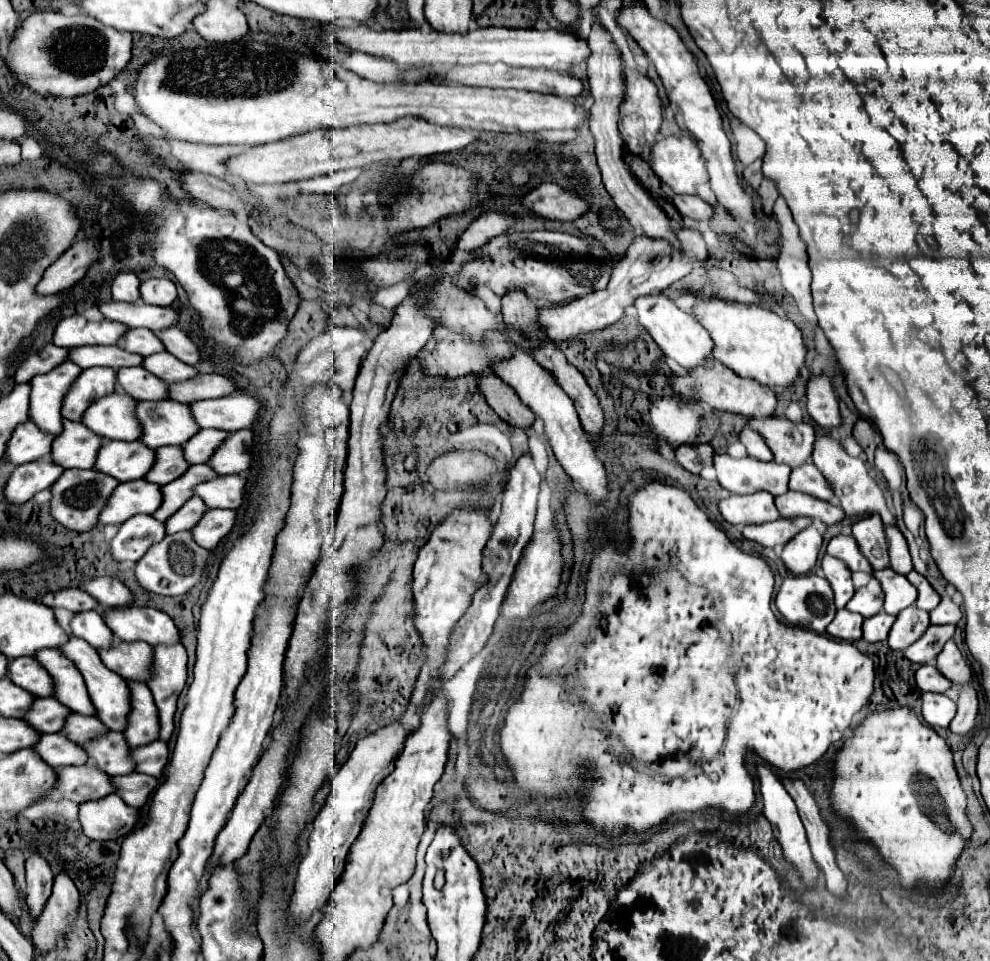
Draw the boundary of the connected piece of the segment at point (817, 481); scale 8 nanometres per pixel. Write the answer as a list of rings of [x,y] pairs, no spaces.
[[[804,463],[804,465],[796,467],[796,469],[792,469],[790,489],[808,493],[808,495],[824,499],[824,501],[828,501],[832,497],[832,489],[828,489],[826,479],[822,477],[822,473],[812,463]]]

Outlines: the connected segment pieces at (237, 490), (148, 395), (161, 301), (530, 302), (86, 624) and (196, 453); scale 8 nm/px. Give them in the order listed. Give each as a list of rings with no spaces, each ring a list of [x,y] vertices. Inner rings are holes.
[[[238,475],[214,477],[214,481],[206,481],[196,485],[194,495],[204,501],[204,505],[220,507],[220,509],[238,509],[242,503],[246,481]]]
[[[124,367],[116,371],[116,389],[136,401],[166,399],[166,383],[142,367]]]
[[[162,277],[162,279],[148,279],[140,285],[140,297],[148,305],[166,307],[176,299],[176,285]]]
[[[514,287],[502,297],[502,315],[504,315],[504,321],[510,323],[512,327],[532,333],[532,329],[536,329],[538,307],[534,299],[530,299],[524,293],[524,289]]]
[[[98,611],[76,613],[70,627],[72,627],[72,635],[88,641],[94,649],[110,647],[114,641],[110,629],[104,625],[104,619],[102,615],[98,615]]]
[[[200,429],[192,439],[188,439],[188,443],[182,445],[182,453],[184,459],[192,465],[192,463],[202,463],[206,461],[212,451],[228,437],[226,431],[220,429]]]

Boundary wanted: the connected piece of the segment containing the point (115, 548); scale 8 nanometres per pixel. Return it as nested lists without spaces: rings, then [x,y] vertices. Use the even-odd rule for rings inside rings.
[[[136,515],[120,525],[116,537],[110,543],[112,557],[116,561],[138,561],[148,547],[162,541],[164,535],[164,523],[150,515]]]

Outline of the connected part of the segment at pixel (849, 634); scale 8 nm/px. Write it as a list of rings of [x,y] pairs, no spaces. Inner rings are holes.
[[[840,609],[834,621],[826,627],[826,633],[844,641],[858,641],[862,637],[862,621],[864,617],[850,613],[848,609]]]

